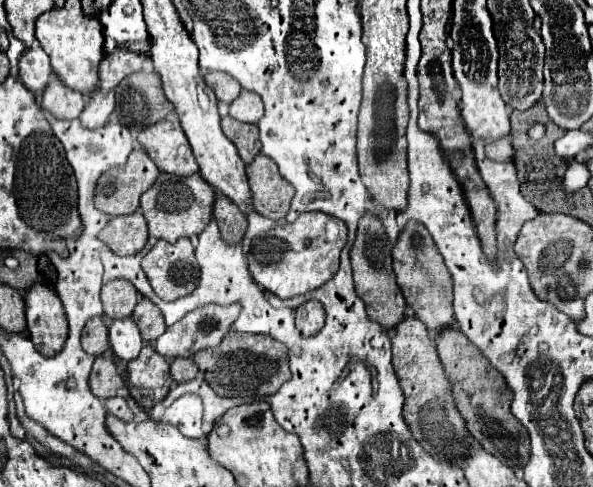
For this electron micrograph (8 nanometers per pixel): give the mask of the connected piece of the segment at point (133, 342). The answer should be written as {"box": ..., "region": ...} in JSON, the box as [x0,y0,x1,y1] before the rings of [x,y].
{"box":[109,318,143,360],"region":[[[131,318],[113,320],[113,324],[109,326],[109,346],[119,360],[135,360],[143,348],[137,324]]]}

